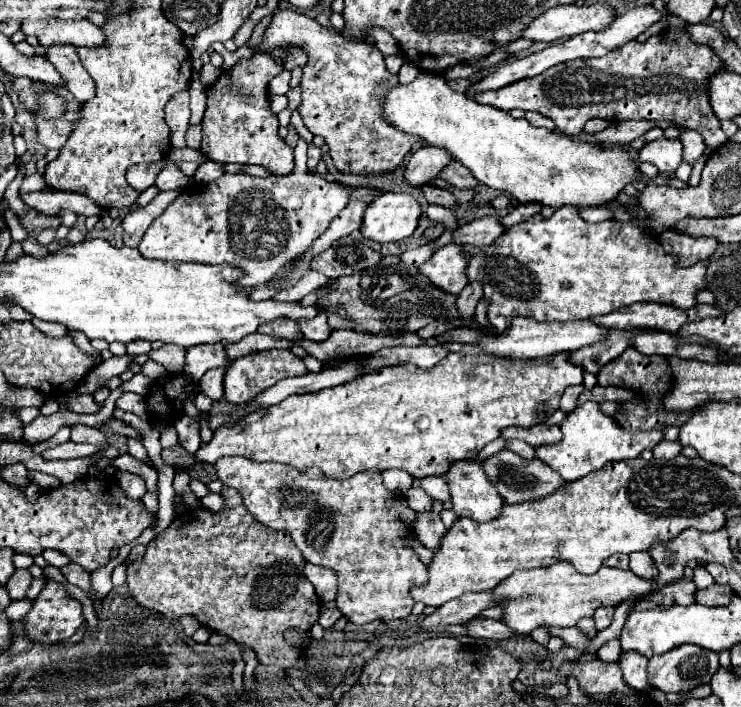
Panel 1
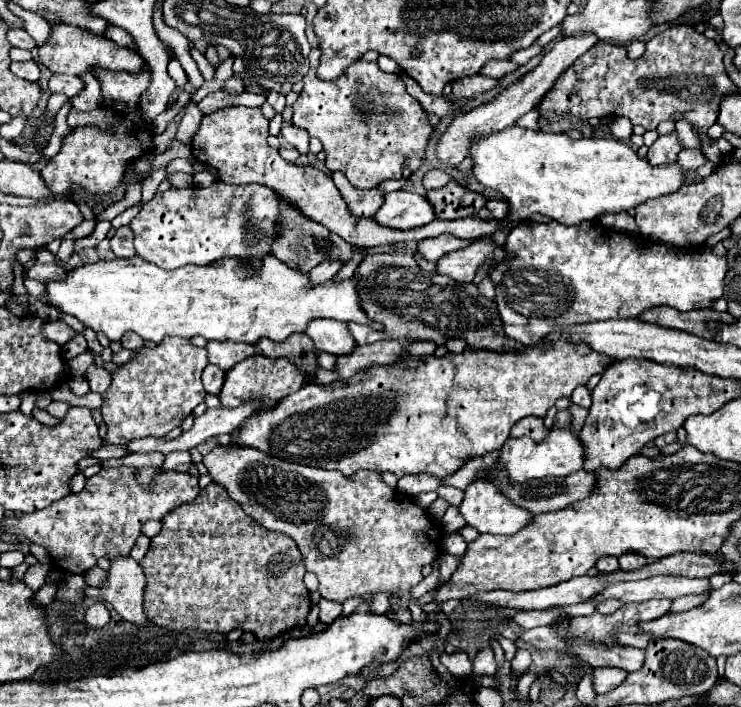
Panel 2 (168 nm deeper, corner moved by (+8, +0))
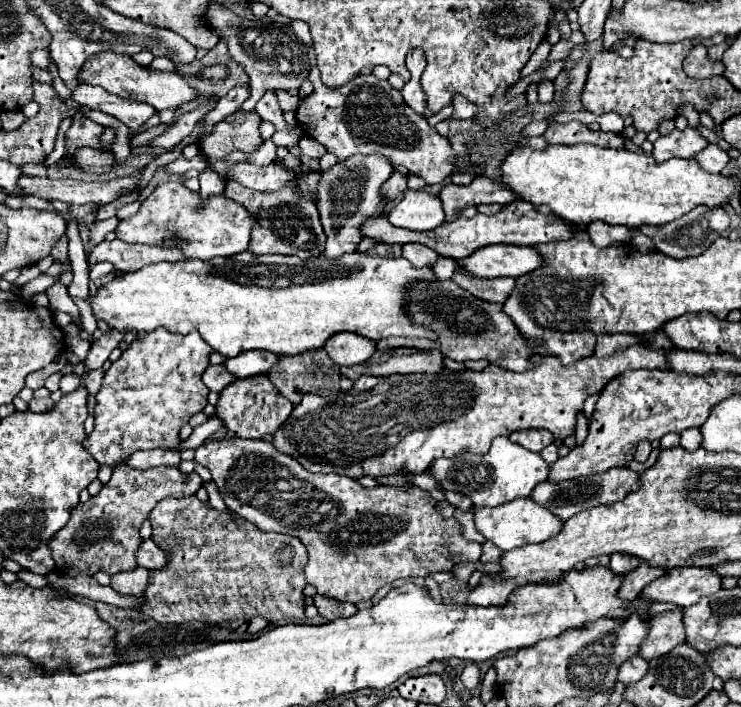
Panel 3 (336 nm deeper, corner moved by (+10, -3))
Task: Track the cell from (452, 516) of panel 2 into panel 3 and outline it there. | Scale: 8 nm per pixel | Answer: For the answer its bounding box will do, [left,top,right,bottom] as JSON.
[454,509,486,543]

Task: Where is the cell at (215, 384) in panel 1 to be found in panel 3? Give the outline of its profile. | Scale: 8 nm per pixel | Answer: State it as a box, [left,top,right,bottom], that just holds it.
[202,365,236,391]

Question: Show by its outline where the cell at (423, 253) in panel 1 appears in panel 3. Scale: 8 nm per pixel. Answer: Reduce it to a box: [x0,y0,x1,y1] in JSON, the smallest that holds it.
[433,257,455,280]

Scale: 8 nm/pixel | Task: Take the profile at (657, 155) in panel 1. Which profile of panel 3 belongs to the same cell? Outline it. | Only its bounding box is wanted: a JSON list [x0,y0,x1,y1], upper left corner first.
[652,127,708,163]

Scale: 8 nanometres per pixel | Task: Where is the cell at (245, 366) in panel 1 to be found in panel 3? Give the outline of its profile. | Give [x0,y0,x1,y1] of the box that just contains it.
[216,375,294,439]

